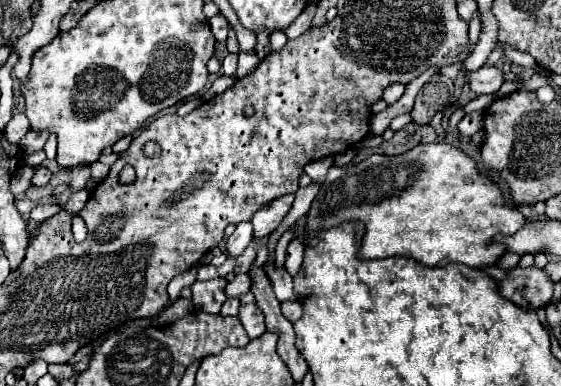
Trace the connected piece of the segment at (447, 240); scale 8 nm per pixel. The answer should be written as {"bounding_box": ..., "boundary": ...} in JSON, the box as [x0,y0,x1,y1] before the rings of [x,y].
{"bounding_box":[297,142,525,268],"boundary":[[[437,142],[421,144],[401,156],[373,154],[359,164],[331,166],[321,192],[311,204],[309,222],[305,222],[297,238],[305,246],[317,246],[321,232],[355,220],[365,226],[365,236],[357,252],[361,260],[409,256],[427,266],[447,266],[449,262],[459,262],[471,268],[479,268],[483,264],[495,264],[497,258],[505,252],[505,246],[491,242],[491,238],[497,232],[513,234],[523,226],[525,216],[517,208],[505,204],[501,190],[489,178],[479,174],[473,158],[469,158],[459,148]]]}

